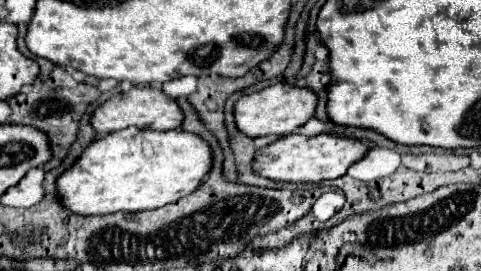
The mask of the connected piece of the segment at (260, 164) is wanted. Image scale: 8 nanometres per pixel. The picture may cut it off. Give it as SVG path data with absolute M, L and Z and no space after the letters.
M300 134L280 136L266 148L260 148L252 160L252 170L274 182L322 182L346 174L348 166L358 162L366 154L368 146L360 140L336 136L336 134L318 134L314 138L304 138Z

